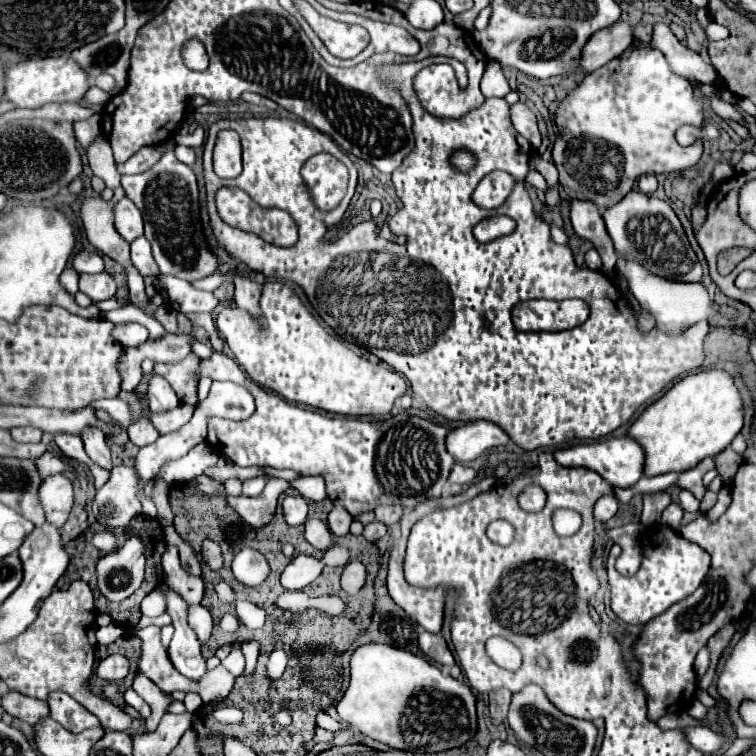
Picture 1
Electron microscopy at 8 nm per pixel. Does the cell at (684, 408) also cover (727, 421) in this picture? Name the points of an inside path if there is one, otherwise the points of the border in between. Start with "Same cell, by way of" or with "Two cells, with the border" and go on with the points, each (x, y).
Same cell, by way of (706, 409)

